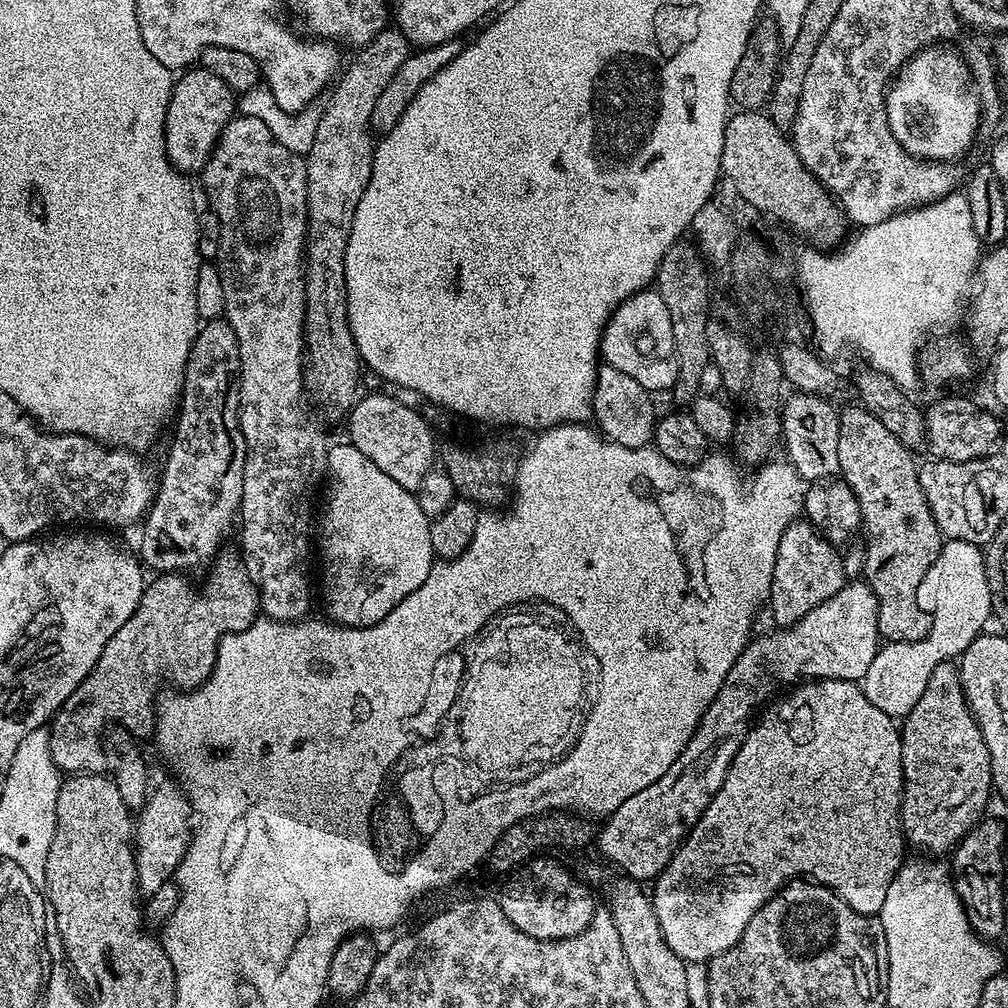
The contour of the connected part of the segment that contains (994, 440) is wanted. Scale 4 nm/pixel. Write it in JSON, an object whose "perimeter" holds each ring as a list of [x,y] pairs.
{"perimeter":[[[944,396],[924,412],[924,439],[935,459],[950,462],[982,460],[1002,439],[1000,420],[964,396]]]}

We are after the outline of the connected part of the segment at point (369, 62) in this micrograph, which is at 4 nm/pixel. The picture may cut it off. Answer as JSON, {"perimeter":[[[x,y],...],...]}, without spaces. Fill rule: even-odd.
{"perimeter":[[[395,26],[384,31],[359,49],[356,61],[335,83],[332,98],[324,113],[319,113],[314,134],[314,146],[310,146],[306,157],[306,178],[308,179],[308,234],[304,245],[304,346],[306,349],[306,371],[304,383],[309,393],[316,392],[316,400],[324,407],[328,416],[347,417],[352,405],[358,399],[362,361],[354,346],[354,338],[348,325],[346,306],[346,242],[350,242],[350,226],[354,226],[354,210],[358,210],[358,198],[366,190],[372,173],[374,139],[372,115],[382,90],[390,83],[390,78],[398,74],[398,66],[406,62],[410,55],[408,40]]]}

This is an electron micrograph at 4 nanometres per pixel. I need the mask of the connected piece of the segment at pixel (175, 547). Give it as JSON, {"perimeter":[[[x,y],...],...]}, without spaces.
{"perimeter":[[[205,319],[199,325],[196,337],[192,343],[192,349],[188,355],[188,365],[184,371],[184,386],[178,401],[178,415],[176,420],[176,437],[172,440],[172,445],[168,448],[168,461],[164,464],[164,477],[161,475],[158,480],[156,498],[152,502],[152,507],[148,509],[143,521],[144,533],[140,536],[140,548],[138,555],[149,569],[153,568],[153,573],[163,574],[166,572],[179,572],[181,574],[191,573],[191,568],[203,569],[211,565],[217,559],[221,551],[224,539],[228,536],[228,531],[234,528],[238,520],[240,511],[240,499],[242,498],[242,482],[244,481],[244,459],[246,458],[246,448],[244,446],[244,435],[240,429],[240,355],[238,354],[238,338],[234,330],[228,325],[227,320]]]}

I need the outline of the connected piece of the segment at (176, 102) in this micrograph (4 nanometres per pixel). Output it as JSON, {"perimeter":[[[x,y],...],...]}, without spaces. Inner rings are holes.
{"perimeter":[[[199,66],[185,71],[181,76],[184,77],[181,80],[179,77],[172,85],[172,97],[166,110],[166,126],[164,127],[166,150],[168,151],[168,160],[177,172],[200,174],[204,171],[204,164],[208,161],[208,155],[216,147],[216,137],[234,118],[234,93],[232,89],[226,86],[226,82],[222,82],[222,78],[210,74]]]}

